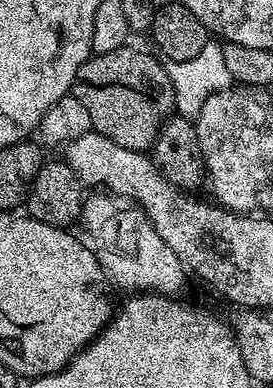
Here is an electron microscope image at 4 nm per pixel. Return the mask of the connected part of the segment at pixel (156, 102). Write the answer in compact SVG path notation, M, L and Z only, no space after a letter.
M132 45L111 53L94 54L81 66L71 88L72 95L79 97L87 108L93 130L103 137L111 137L123 149L148 152L161 126L175 111L173 82L166 64L153 55L136 51Z

